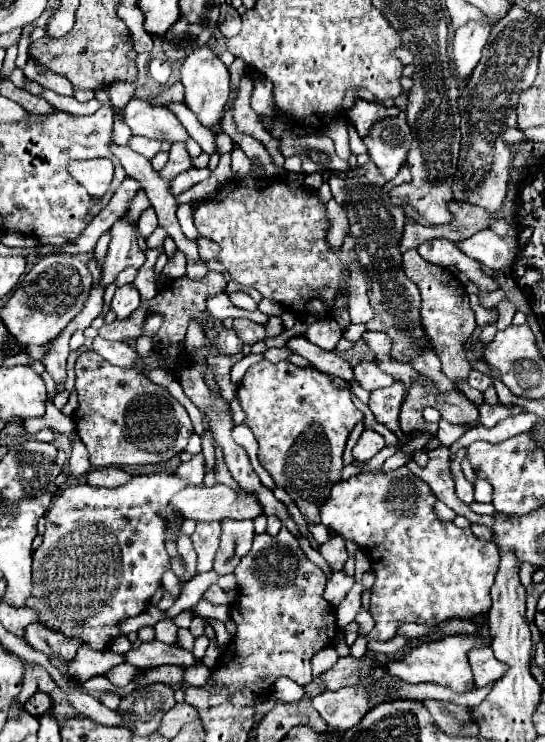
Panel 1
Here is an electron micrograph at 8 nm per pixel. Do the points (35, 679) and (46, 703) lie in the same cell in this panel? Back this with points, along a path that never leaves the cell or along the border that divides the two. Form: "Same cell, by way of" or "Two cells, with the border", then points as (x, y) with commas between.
Two cells, with the border (23, 707), (25, 701), (28, 701), (28, 698), (31, 698), (34, 694), (36, 694), (36, 692), (50, 693)

